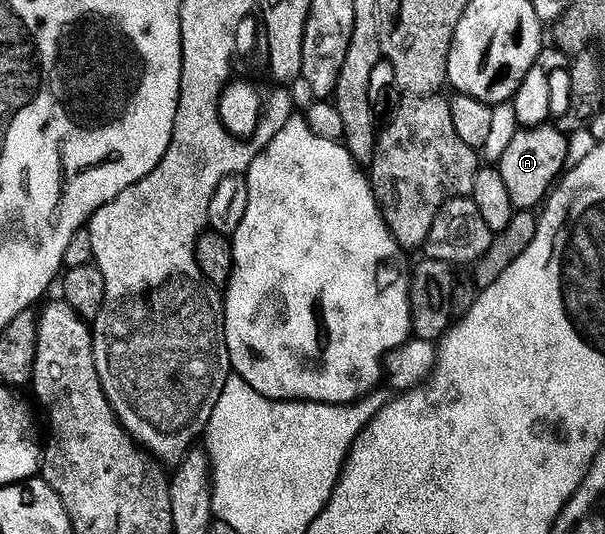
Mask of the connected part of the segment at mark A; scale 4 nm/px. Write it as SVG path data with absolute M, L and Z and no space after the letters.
M553 125L522 126L511 137L507 149L503 150L503 155L495 166L502 175L503 184L506 185L507 195L514 208L536 208L548 196L566 166L565 154L569 151L568 141L570 140L567 135Z

